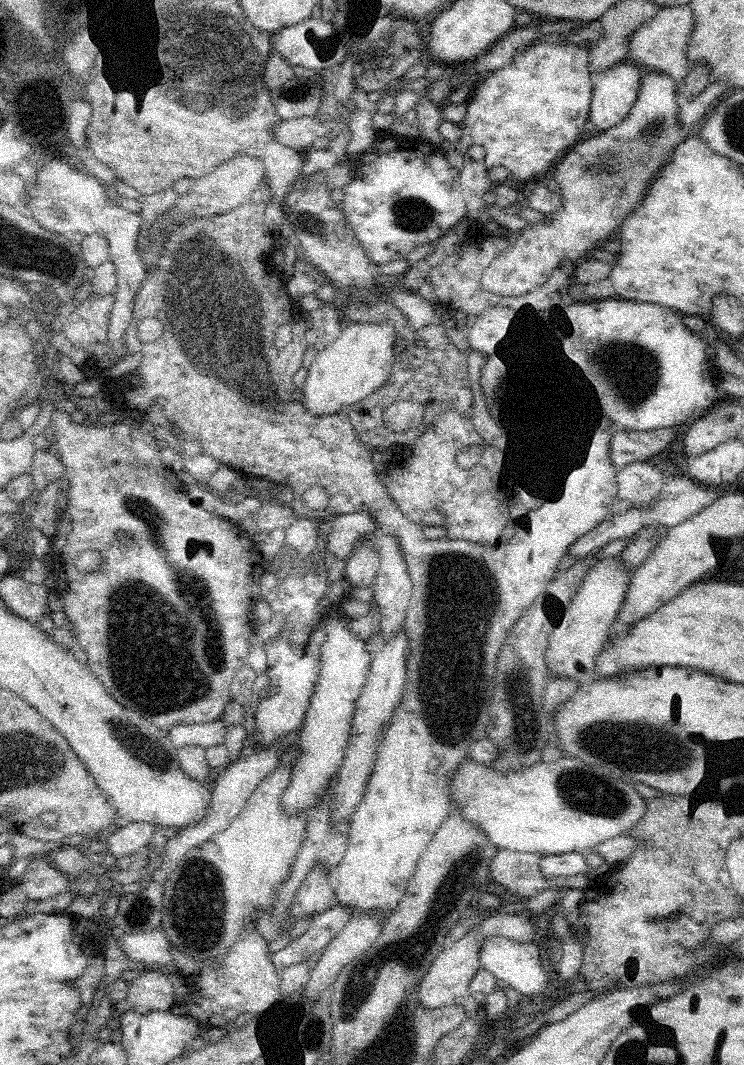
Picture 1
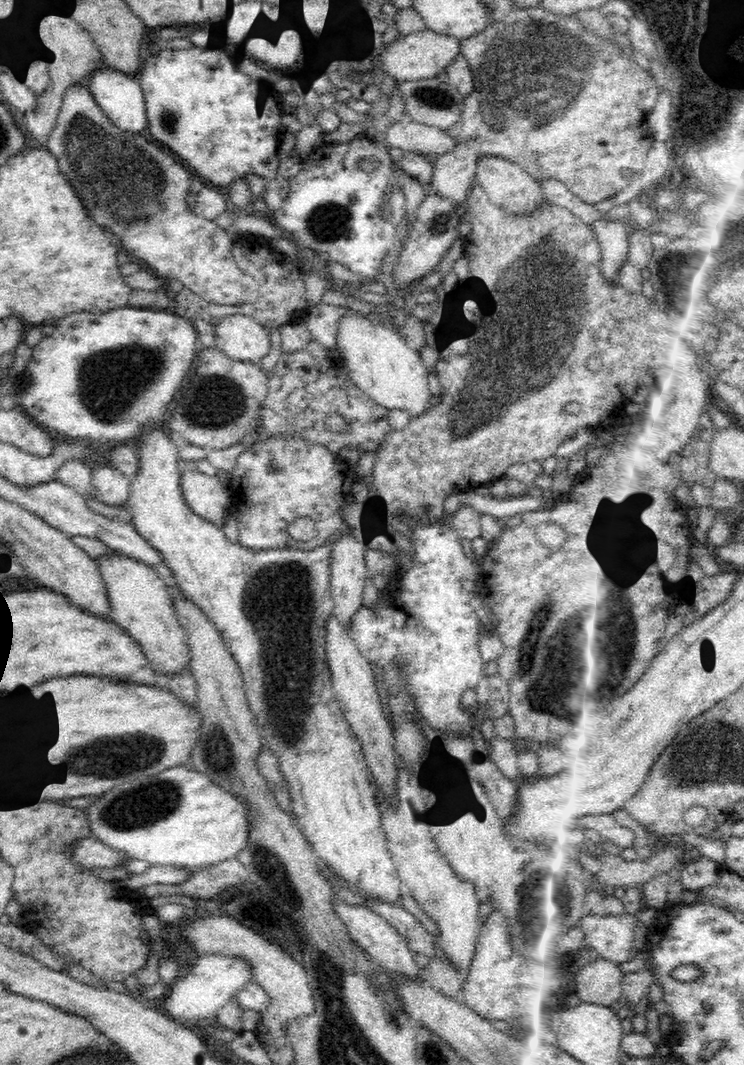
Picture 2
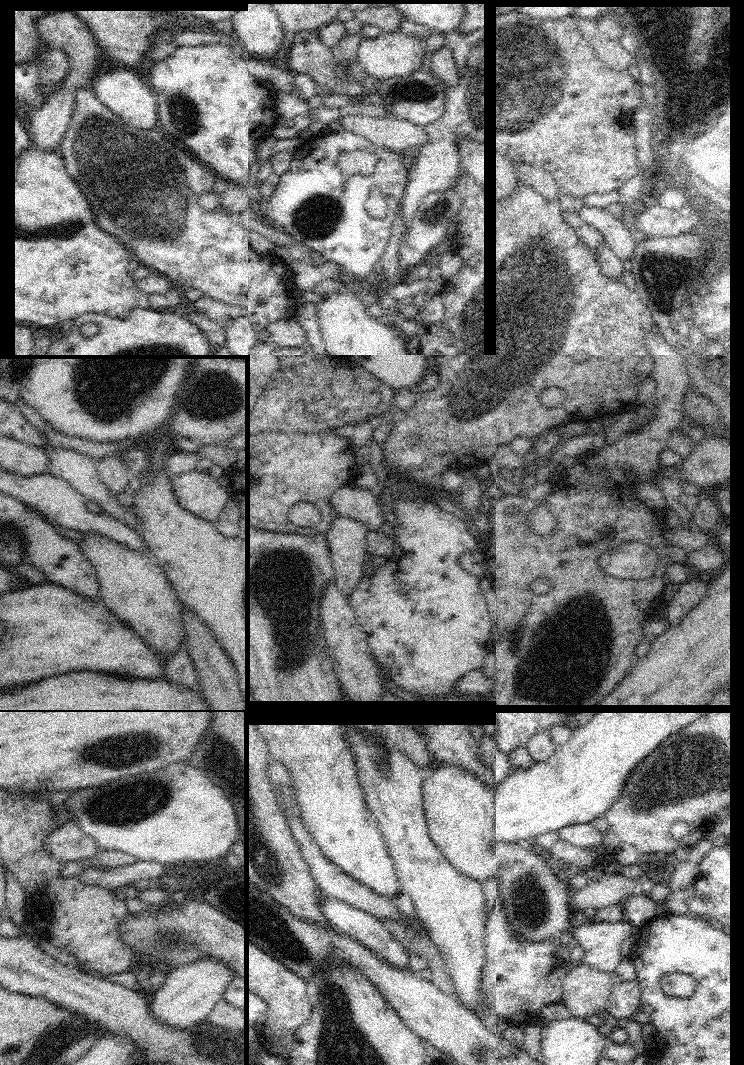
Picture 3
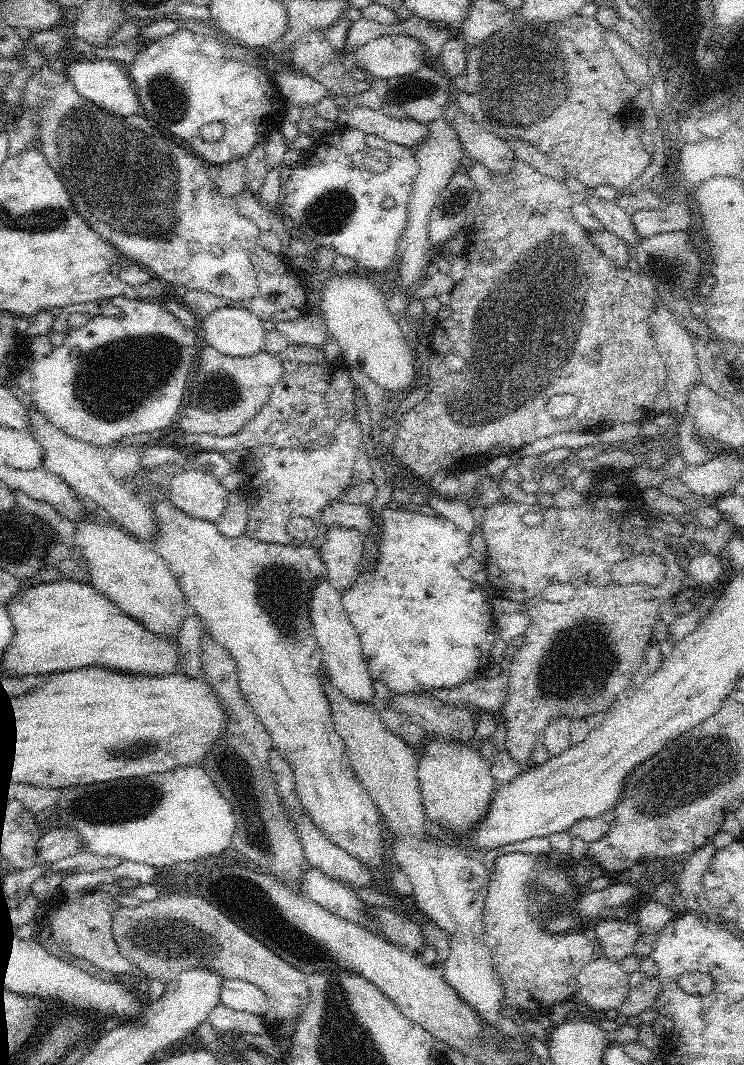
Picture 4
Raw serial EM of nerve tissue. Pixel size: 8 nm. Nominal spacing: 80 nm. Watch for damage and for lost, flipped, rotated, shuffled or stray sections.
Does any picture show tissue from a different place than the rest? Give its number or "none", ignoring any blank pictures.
none

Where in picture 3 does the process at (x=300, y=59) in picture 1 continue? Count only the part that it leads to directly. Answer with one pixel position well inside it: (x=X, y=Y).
(x=392, y=55)

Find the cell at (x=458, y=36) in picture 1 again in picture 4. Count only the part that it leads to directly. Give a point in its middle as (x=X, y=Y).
(x=252, y=19)

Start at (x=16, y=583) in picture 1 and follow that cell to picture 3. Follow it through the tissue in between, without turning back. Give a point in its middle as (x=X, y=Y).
(x=688, y=595)

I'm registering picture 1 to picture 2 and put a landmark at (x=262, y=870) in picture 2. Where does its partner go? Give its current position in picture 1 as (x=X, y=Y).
(x=479, y=862)

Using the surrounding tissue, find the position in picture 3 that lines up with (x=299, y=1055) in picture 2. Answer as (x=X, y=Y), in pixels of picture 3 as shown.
(x=301, y=1061)

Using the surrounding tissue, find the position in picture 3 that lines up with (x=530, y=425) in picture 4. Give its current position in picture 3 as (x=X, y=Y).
(x=515, y=419)

